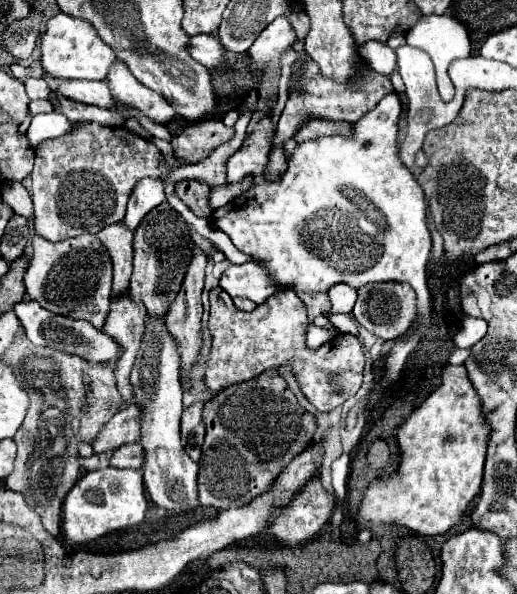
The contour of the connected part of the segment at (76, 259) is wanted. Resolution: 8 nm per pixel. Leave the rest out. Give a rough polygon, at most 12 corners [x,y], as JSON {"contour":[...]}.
{"contour":[[96,234],[32,236],[26,294],[102,330],[112,262]]}

